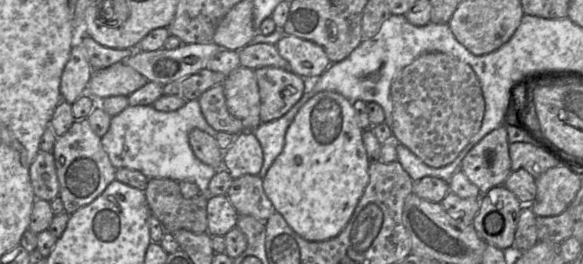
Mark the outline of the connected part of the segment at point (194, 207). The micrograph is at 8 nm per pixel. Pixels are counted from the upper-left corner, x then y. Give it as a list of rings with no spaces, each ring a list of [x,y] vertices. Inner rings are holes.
[[[149,179],[144,191],[151,216],[162,224],[165,233],[187,230],[207,233],[207,203],[209,195],[192,199],[183,197],[178,182],[171,179]]]

